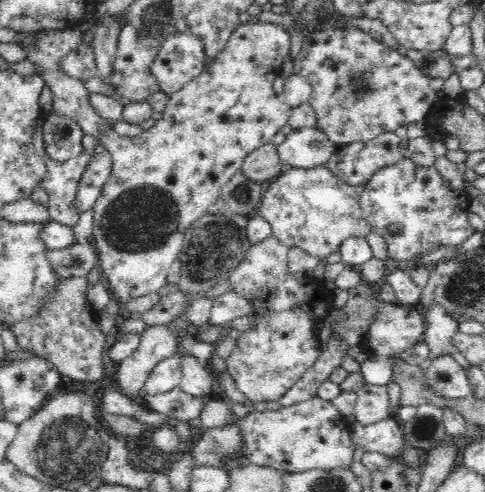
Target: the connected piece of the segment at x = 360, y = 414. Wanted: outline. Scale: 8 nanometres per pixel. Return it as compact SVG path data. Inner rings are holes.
M365 382L357 390L354 414L358 423L374 424L392 414L387 389L386 384L368 384Z

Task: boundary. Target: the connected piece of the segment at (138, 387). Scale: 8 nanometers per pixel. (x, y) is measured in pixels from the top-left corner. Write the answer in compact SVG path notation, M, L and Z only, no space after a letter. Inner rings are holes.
M147 328L134 354L117 367L114 386L126 398L139 401L154 365L181 351L174 328Z

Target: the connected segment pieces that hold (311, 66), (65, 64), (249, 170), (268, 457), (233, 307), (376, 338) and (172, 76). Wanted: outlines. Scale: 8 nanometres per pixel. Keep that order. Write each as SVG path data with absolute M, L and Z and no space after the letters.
M324 26L303 38L302 49L293 60L293 73L306 77L311 84L309 105L317 116L316 128L336 145L367 141L384 132L394 132L399 126L424 122L429 110L439 100L438 94L430 88L429 78L424 76L407 55L400 55L380 40L356 26Z
M83 39L60 58L57 64L63 74L82 82L97 75L94 47L86 44Z
M273 143L256 148L246 155L240 171L248 180L266 185L284 170Z
M316 395L316 396L313 396L312 398L309 398L308 400L303 400L302 402L297 402L296 404L292 404L292 406L282 406L277 410L262 411L262 412L257 411L257 410L252 410L251 413L248 414L248 416L246 416L246 418L244 418L244 420L233 420L233 421L238 425L238 427L240 427L240 430L241 430L241 435L242 435L242 440L243 440L243 447L242 447L242 450L241 450L241 454L248 455L248 459L250 459L250 462L246 462L246 464L252 463L252 464L257 464L257 465L260 465L260 466L269 466L269 467L275 468L276 470L285 471L286 473L299 473L299 472L306 472L306 471L316 472L316 471L321 470L321 469L332 470L332 469L335 469L335 468L344 468L344 467L348 468L348 467L351 466L352 456L353 456L353 452L355 450L355 446L353 445L353 442L352 442L352 439L351 439L351 436L350 436L350 425L347 424L345 417L346 416L344 416L333 405L333 402L331 400L323 399L323 398L320 398L318 395Z
M233 291L213 298L211 323L214 325L226 325L236 318L251 316L250 314L254 314L254 305L244 295L238 295Z
M380 299L378 316L363 343L369 354L391 357L422 343L424 331L425 319L418 307Z
M174 34L164 40L151 69L167 95L178 92L206 70L203 42L193 34Z

